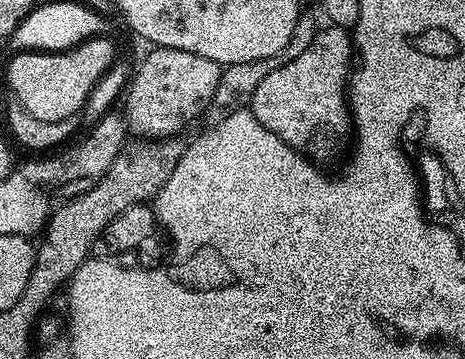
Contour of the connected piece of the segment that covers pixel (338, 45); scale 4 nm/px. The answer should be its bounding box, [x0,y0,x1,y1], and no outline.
[249,25,353,164]

